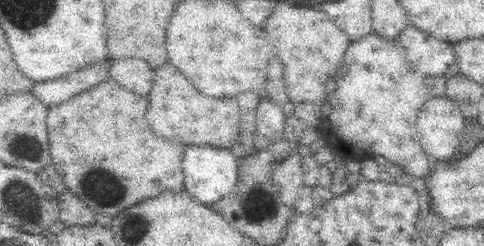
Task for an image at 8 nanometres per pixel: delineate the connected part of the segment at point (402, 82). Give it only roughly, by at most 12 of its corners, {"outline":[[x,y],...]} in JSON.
{"outline":[[367,34],[337,68],[322,141],[347,161],[434,163],[416,132],[430,97],[395,40]]}

